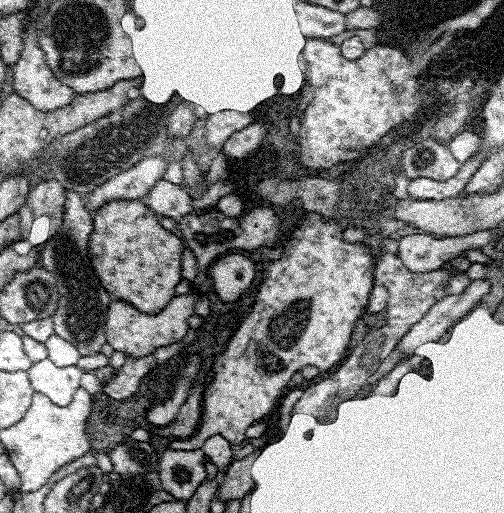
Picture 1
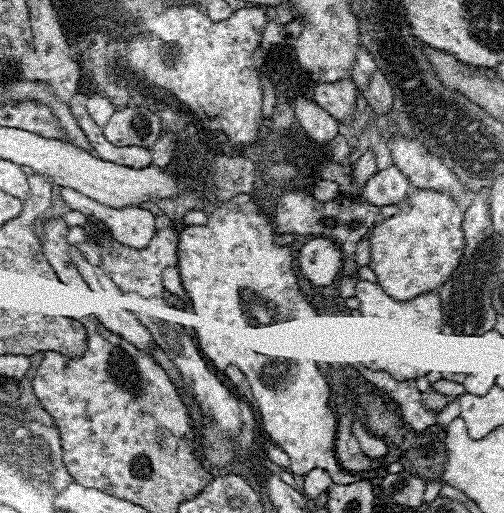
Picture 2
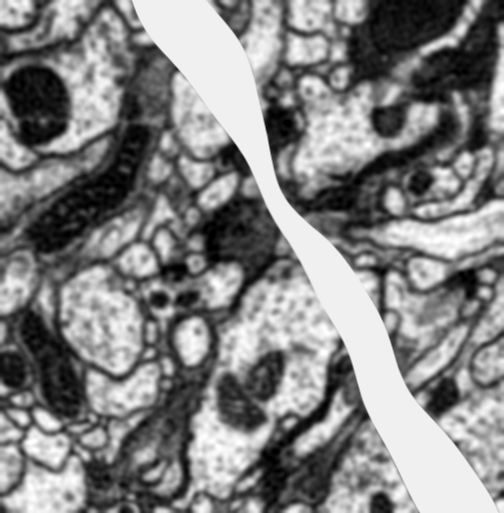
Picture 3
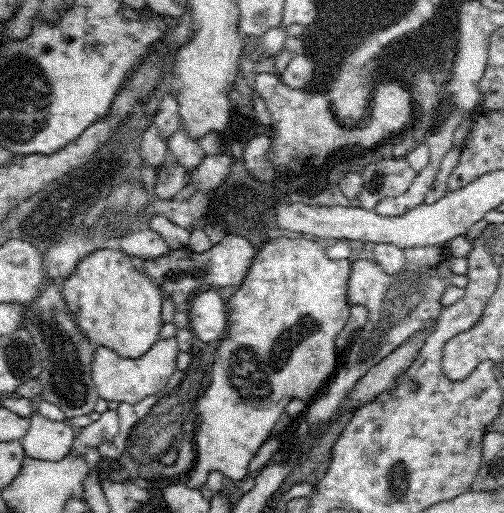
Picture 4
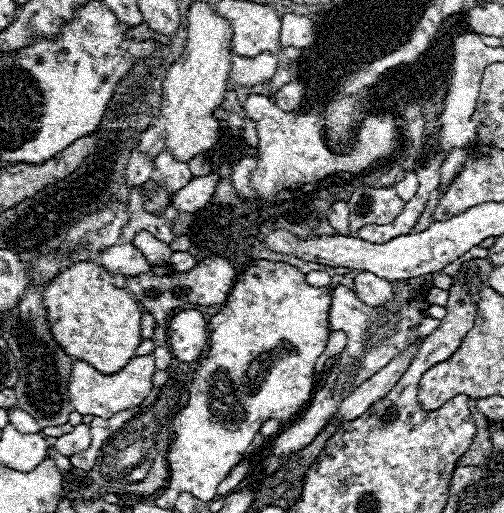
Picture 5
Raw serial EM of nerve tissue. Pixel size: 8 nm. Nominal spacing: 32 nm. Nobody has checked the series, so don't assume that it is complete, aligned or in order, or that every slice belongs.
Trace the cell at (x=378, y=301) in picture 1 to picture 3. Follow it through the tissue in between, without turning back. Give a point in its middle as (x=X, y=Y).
(x=390, y=322)

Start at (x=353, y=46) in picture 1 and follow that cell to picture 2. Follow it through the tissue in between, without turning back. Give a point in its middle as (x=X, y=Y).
(x=216, y=10)

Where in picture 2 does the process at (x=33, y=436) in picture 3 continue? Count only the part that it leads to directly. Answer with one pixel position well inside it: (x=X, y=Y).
(x=482, y=415)

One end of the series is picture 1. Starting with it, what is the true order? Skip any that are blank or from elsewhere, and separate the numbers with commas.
1, 2, 3, 5, 4

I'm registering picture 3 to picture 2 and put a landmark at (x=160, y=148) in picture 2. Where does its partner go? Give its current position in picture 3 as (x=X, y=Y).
(x=400, y=203)

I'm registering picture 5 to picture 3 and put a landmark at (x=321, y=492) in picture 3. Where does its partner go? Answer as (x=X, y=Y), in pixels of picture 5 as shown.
(x=299, y=496)

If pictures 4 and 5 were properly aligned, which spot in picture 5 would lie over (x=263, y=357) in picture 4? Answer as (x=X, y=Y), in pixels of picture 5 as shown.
(x=240, y=379)

